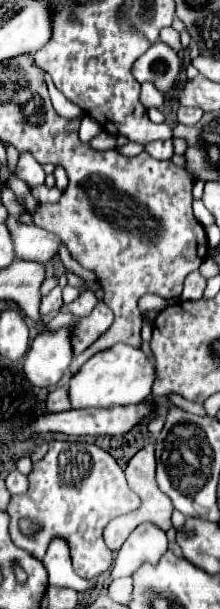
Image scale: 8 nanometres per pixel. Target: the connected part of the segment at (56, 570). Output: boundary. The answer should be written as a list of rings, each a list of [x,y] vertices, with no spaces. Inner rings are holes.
[[[53,539],[49,543],[49,549],[43,557],[43,565],[49,573],[49,585],[57,585],[57,587],[71,587],[75,591],[89,591],[93,589],[97,583],[95,581],[85,581],[79,579],[71,567],[71,557],[69,557],[69,547],[67,541],[63,539]]]

